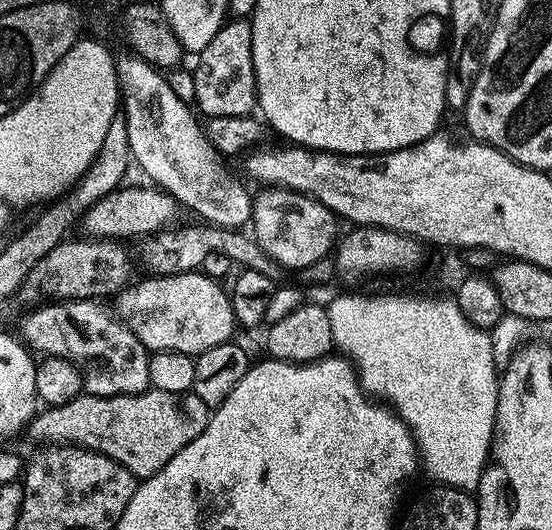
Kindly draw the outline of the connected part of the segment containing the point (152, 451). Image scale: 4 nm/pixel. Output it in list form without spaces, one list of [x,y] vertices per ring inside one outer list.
[[[149,388],[141,394],[116,394],[113,398],[81,392],[61,406],[41,409],[26,433],[40,442],[36,444],[79,446],[104,454],[143,480],[178,456],[206,428],[209,417],[210,408],[191,392],[175,394]]]

